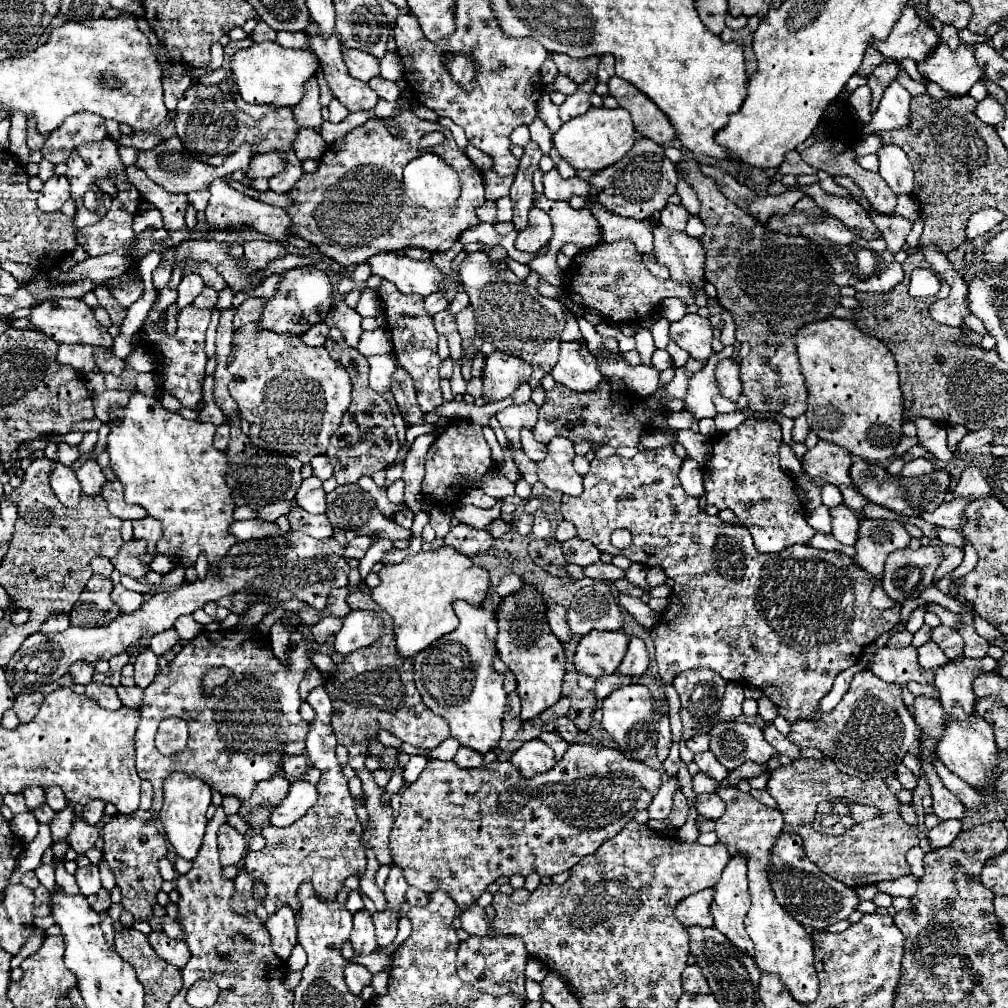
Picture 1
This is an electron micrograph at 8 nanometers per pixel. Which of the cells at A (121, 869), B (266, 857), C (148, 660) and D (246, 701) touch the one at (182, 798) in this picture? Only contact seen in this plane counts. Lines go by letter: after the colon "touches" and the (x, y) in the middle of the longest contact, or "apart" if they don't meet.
A: touches (161, 828)
B: apart
C: apart
D: touches (187, 775)

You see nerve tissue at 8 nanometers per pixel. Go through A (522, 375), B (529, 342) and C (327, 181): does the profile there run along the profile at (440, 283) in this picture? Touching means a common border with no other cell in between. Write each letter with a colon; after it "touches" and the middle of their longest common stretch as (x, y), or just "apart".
A: apart
B: touches (458, 270)
C: touches (382, 252)

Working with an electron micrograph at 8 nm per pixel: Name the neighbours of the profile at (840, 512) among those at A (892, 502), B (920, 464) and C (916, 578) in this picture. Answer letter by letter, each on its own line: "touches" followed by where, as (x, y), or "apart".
A: apart
B: apart
C: apart

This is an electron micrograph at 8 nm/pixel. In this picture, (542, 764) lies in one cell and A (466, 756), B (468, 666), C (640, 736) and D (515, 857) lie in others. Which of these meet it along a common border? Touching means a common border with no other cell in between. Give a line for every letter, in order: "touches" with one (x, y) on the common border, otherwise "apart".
A: apart
B: apart
C: apart
D: touches (533, 776)

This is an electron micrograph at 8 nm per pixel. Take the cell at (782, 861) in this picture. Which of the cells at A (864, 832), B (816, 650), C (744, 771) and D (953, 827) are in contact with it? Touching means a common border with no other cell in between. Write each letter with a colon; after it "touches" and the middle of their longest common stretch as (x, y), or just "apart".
A: touches (814, 863)
B: apart
C: apart
D: apart

